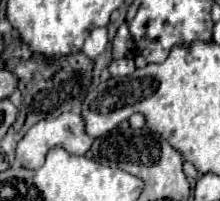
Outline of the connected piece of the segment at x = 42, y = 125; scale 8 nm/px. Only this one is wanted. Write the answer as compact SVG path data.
M64 113L56 119L42 119L18 141L16 159L26 169L44 165L44 157L52 147L64 147L70 155L86 155L92 139L84 133L82 117Z

